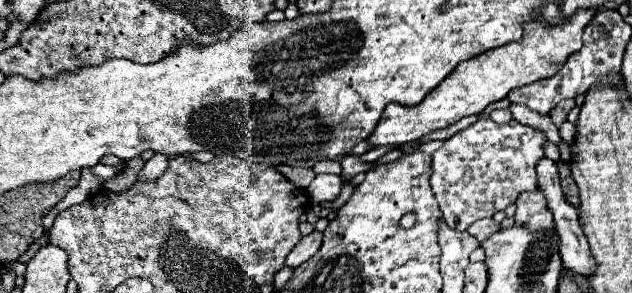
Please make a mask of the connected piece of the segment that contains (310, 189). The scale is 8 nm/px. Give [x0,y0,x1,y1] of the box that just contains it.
[307,174,341,204]

